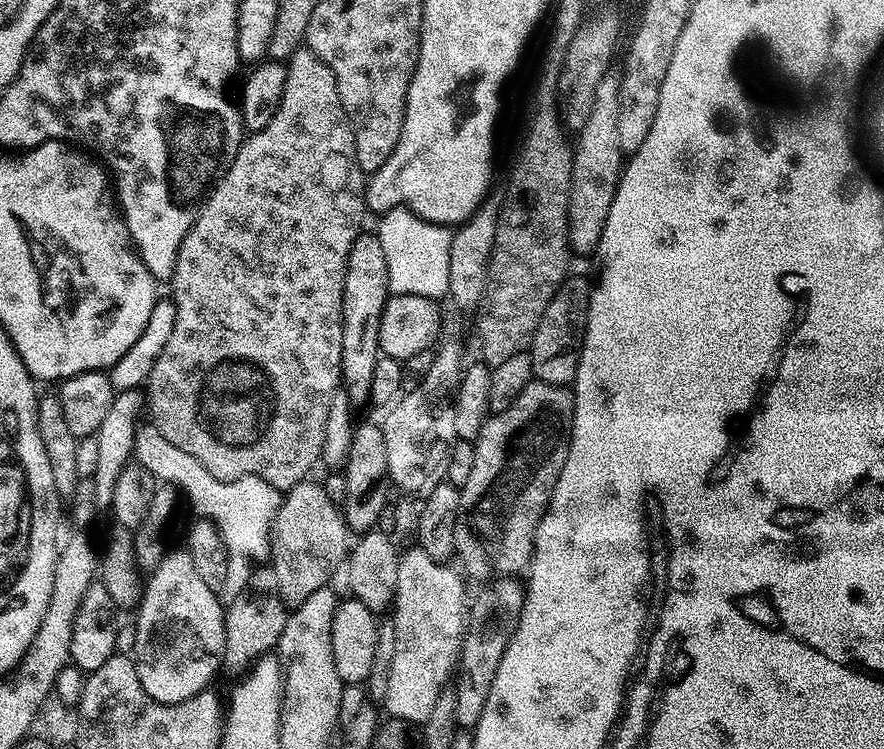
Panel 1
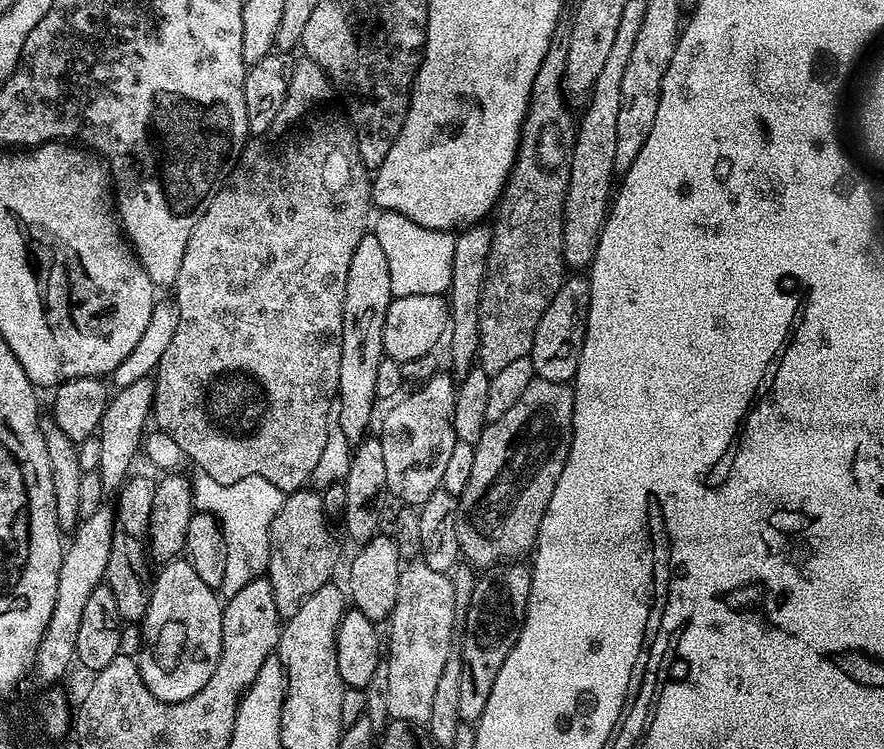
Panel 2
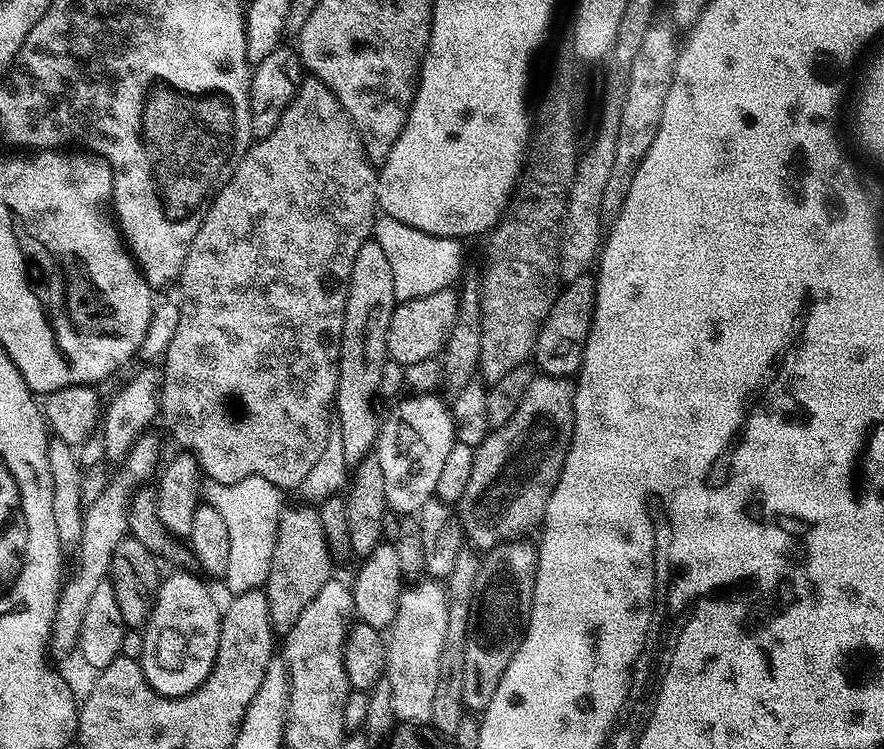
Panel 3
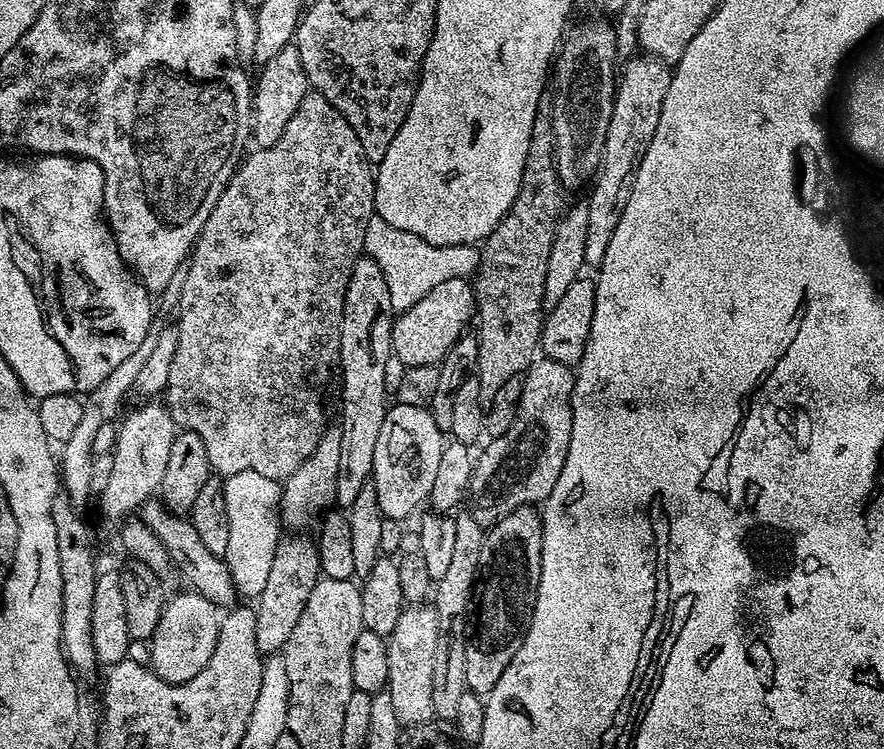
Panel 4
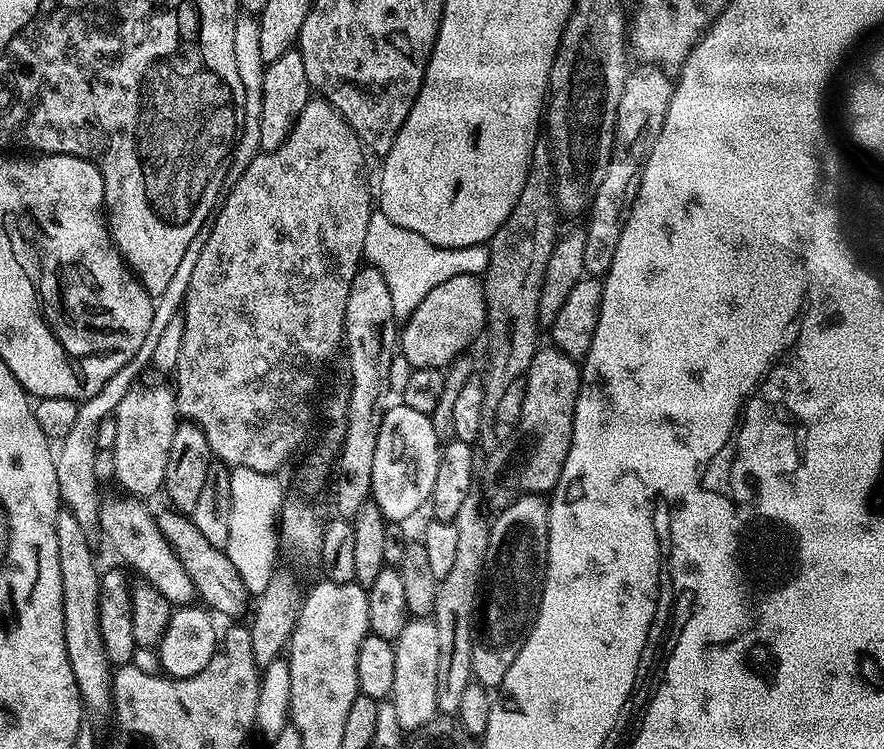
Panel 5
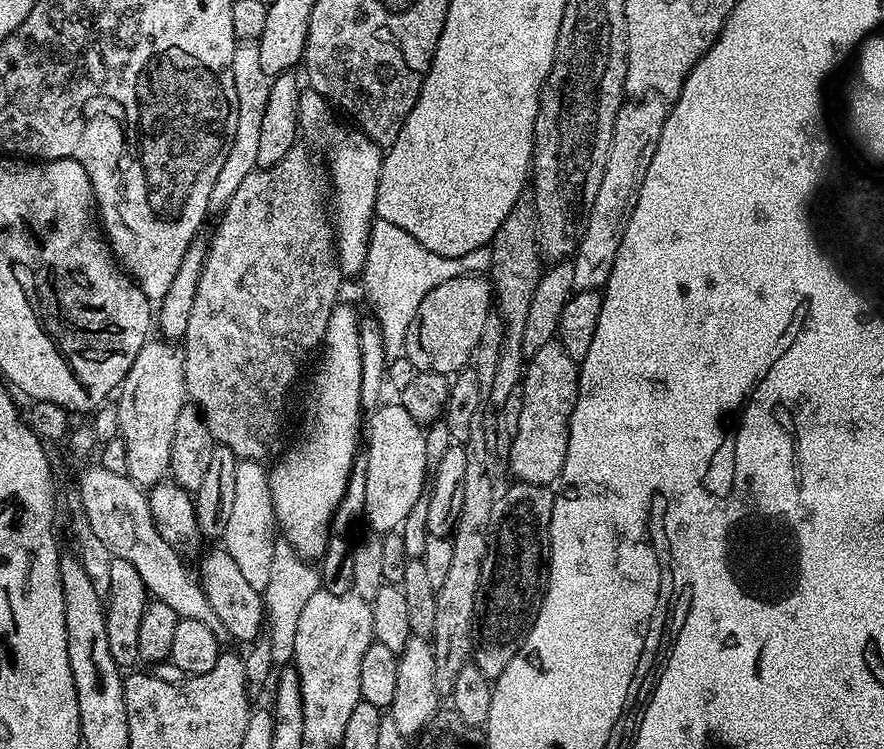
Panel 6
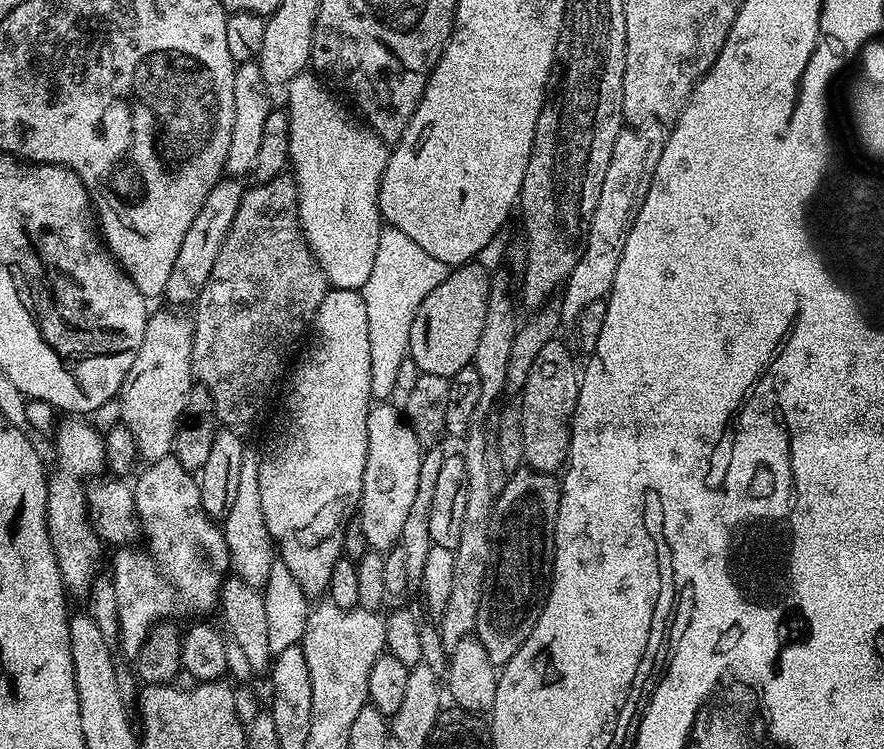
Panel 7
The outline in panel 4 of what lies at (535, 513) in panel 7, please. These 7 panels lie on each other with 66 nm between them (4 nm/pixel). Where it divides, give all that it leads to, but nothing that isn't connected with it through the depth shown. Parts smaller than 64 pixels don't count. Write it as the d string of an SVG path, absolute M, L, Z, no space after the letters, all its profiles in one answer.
M535 507L515 508L487 529L480 559L480 575L476 578L474 611L470 616L470 644L466 650L466 688L484 698L494 690L498 678L506 674L506 666L514 662L514 654L522 650L522 642L532 625L538 586L542 574L542 534L544 522Z

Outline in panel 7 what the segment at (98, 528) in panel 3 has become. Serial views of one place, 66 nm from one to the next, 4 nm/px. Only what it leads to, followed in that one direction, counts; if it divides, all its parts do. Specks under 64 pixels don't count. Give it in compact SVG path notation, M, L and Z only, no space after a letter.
M168 310L172 312L156 312L153 311L148 317L148 325L146 326L146 334L142 338L142 346L136 352L134 362L130 366L130 370L126 374L126 378L122 382L118 393L118 399L122 406L122 422L130 430L130 434L134 434L134 442L140 451L140 460L144 462L151 462L153 460L160 460L163 456L169 455L172 452L172 443L174 442L174 434L180 425L180 419L184 417L186 410L186 398L190 398L190 390L194 386L194 377L192 375L192 322L186 315L179 316L179 311Z

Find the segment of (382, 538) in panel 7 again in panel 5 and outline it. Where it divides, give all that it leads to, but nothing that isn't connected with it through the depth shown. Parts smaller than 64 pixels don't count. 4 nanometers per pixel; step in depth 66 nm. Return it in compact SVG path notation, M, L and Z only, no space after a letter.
M403 402L389 407L378 430L378 446L374 450L374 478L371 500L382 510L385 521L407 522L420 507L432 499L434 478L442 442L434 434L431 416L410 410Z

